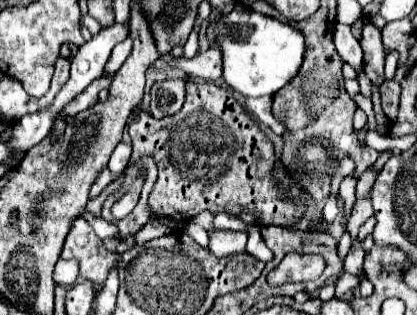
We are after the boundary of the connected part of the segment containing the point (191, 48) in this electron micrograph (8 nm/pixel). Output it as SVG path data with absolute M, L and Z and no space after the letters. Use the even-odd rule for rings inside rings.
M197 20L191 34L189 34L189 40L187 40L187 44L185 44L185 56L183 56L183 58L193 58L193 56L197 54L197 38L200 28L201 25Z

